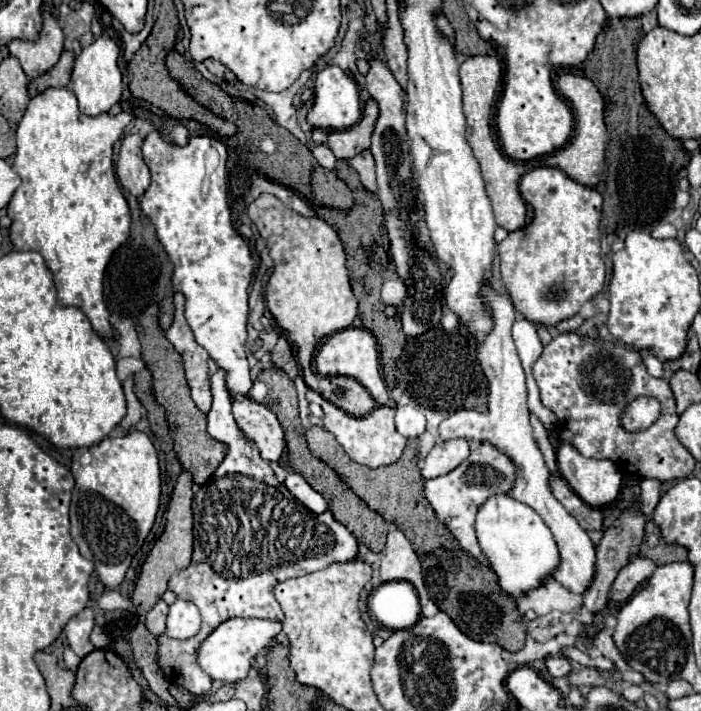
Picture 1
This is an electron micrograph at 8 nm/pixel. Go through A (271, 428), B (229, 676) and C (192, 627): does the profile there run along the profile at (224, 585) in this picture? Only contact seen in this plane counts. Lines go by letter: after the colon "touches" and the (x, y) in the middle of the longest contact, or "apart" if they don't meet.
A: touches (242, 430)
B: touches (217, 626)
C: touches (200, 621)

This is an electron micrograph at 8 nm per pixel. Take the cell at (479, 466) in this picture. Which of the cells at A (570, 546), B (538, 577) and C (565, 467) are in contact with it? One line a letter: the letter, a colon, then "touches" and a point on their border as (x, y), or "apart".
A: touches (509, 458)
B: touches (474, 523)
C: apart

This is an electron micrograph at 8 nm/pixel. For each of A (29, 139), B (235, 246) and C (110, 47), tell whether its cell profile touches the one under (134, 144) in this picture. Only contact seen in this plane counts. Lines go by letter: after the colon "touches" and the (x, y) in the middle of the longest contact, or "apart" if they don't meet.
A: touches (116, 178)
B: touches (147, 168)
C: apart

